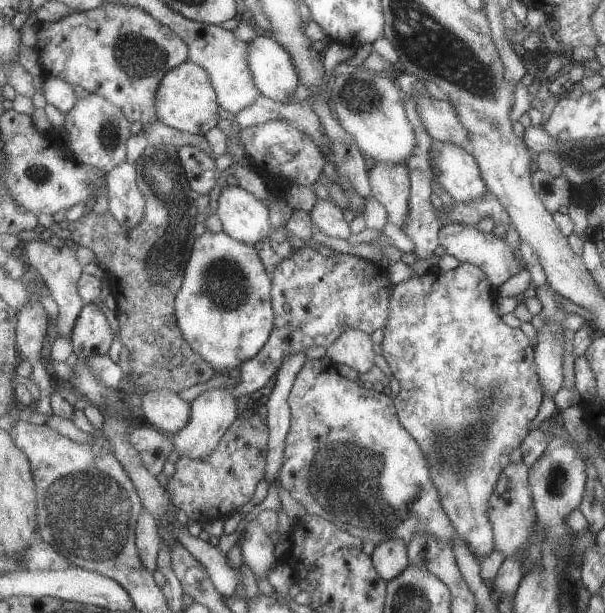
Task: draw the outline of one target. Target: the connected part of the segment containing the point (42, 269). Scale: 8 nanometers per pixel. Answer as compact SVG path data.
M39 239L26 242L26 244L23 244L22 248L24 261L44 280L44 284L50 289L50 295L59 306L56 338L69 338L72 340L78 318L87 305L82 299L78 289L78 282L83 276L83 266L78 262L76 252L66 245L62 248L54 248L52 244L48 244L48 242Z

